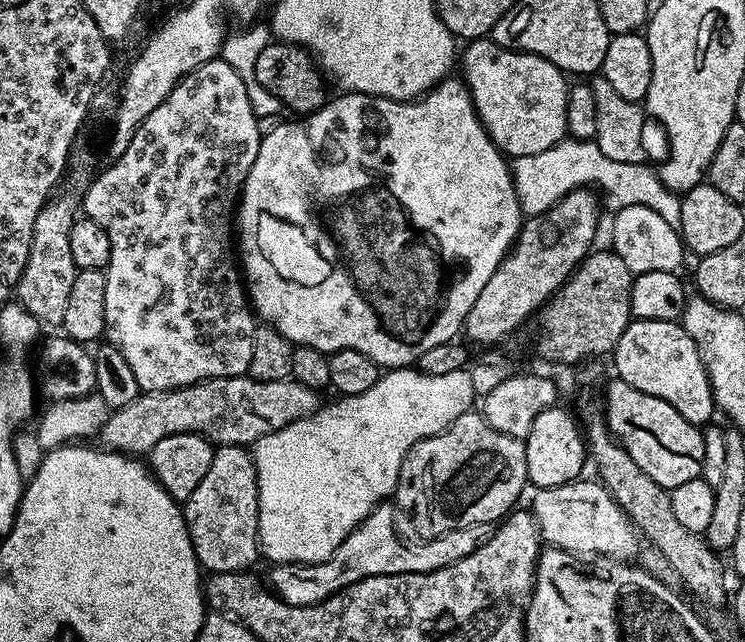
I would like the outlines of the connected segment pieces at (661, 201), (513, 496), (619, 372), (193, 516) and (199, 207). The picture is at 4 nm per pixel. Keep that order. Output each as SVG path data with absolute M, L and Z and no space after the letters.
M565 138L559 140L550 150L542 150L542 154L526 154L515 157L511 161L510 167L514 190L518 194L520 211L525 217L537 216L550 210L575 188L591 186L598 190L607 207L609 204L609 209L650 206L650 210L654 210L654 214L662 214L662 219L670 222L670 226L674 226L677 230L682 226L680 196L661 182L660 173L655 167L648 168L647 163L614 162L610 158L606 158L606 154L602 154L602 150L598 150L595 140Z
M469 410L446 430L425 440L419 440L406 454L402 462L402 470L398 474L395 503L410 507L413 529L425 538L441 536L455 528L474 526L475 524L492 524L499 522L517 507L516 499L529 487L526 470L526 450L524 442L518 438L510 438L510 434L502 434L494 430L486 422L479 411Z
M633 319L626 326L622 338L618 338L615 356L615 375L634 386L634 390L642 390L642 394L670 402L670 406L674 406L674 410L678 410L688 424L704 426L711 421L708 419L717 407L708 371L698 354L698 346L694 346L694 338L686 334L683 323Z
M221 444L216 448L210 470L198 482L194 494L183 501L184 521L201 569L213 572L247 572L260 551L258 526L258 486L252 453L238 444Z
M217 58L198 66L189 76L180 79L170 98L166 98L166 102L162 102L162 106L158 106L158 110L154 110L150 118L146 118L146 122L138 126L134 138L130 138L130 146L126 146L124 153L111 161L112 165L101 176L97 175L83 193L83 215L98 222L98 226L102 226L102 230L106 230L110 238L110 262L106 269L104 336L107 343L116 347L122 357L126 358L141 392L161 392L190 386L203 380L242 376L248 371L258 320L250 307L246 288L242 283L242 272L238 267L238 256L234 251L234 217L238 212L238 201L244 191L244 183L250 174L250 166L254 166L254 158L258 158L260 137L257 116L251 108L244 78L225 60Z

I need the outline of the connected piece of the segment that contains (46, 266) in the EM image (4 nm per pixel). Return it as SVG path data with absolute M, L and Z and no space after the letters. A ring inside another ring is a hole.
M72 192L59 196L49 199L34 222L30 258L26 262L22 278L16 283L14 293L18 303L44 326L63 325L66 318L66 301L70 298L70 290L74 287L74 278L78 271L70 254L70 230L78 218L78 196Z

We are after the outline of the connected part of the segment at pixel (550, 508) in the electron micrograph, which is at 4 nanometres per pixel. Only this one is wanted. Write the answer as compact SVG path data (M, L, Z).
M581 478L562 486L536 488L533 491L530 511L536 520L541 541L545 545L560 548L563 552L571 552L580 558L600 556L596 558L631 561L631 556L636 552L638 533L603 484L592 480Z

